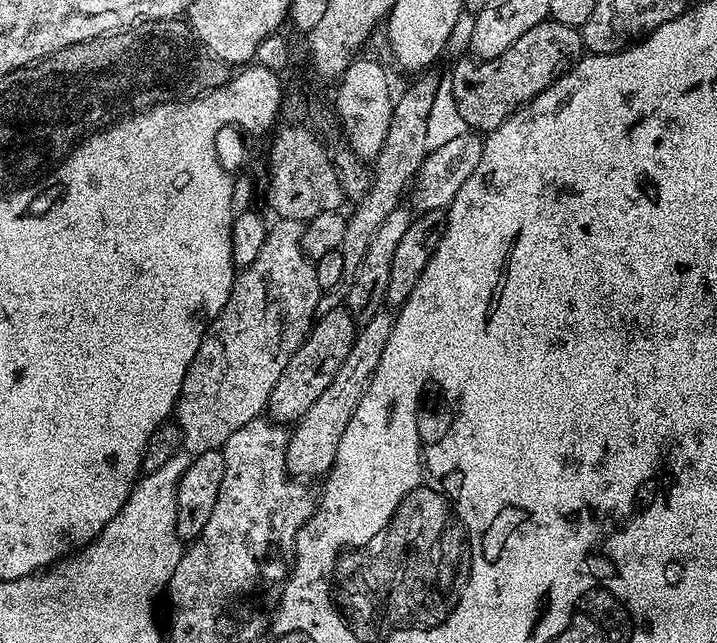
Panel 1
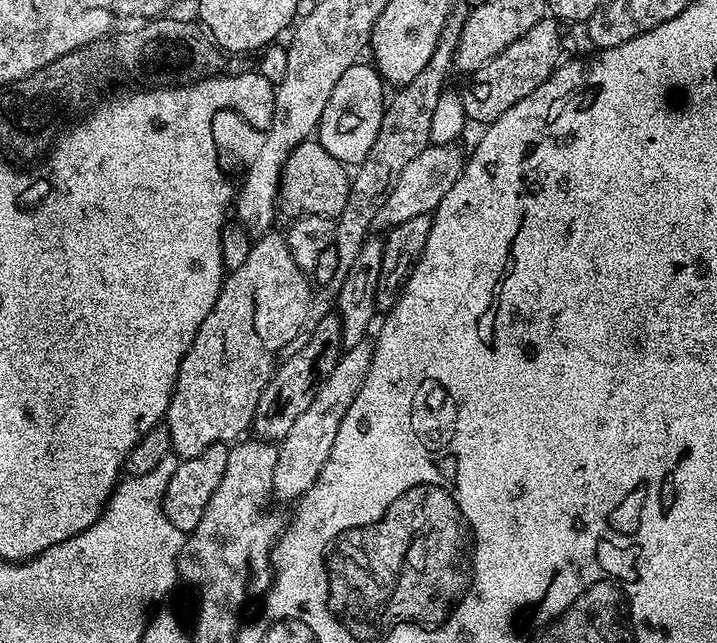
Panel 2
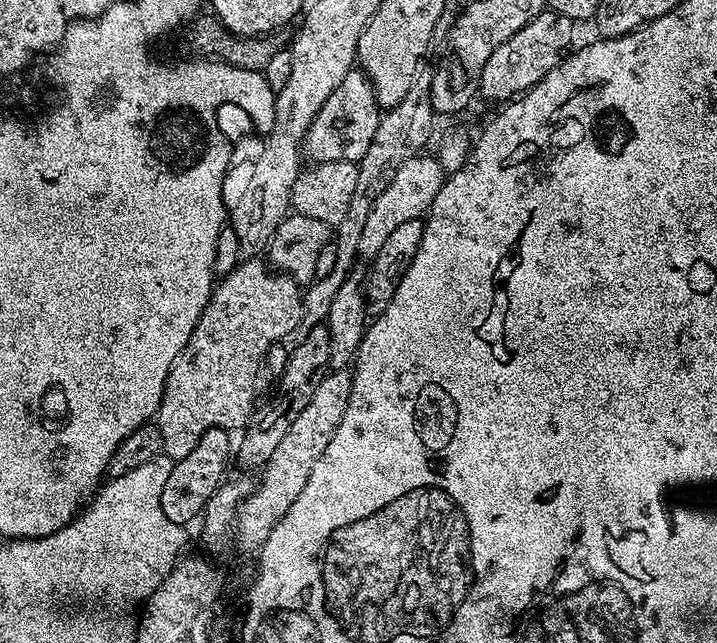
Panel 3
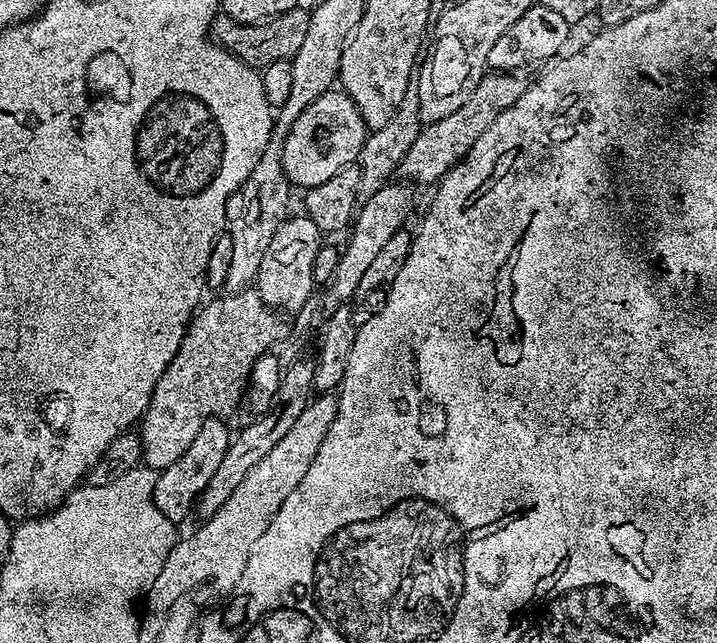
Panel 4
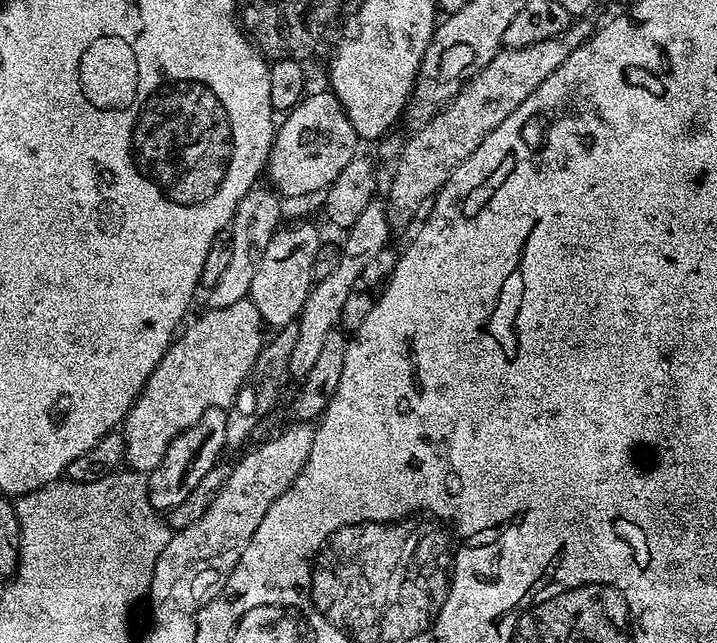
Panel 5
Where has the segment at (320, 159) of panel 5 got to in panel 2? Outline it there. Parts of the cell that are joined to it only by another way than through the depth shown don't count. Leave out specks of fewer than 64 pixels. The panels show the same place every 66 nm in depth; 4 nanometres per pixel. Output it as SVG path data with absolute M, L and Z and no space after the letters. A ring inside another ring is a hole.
M358 62L350 66L346 74L342 74L338 86L334 86L330 94L330 102L326 102L326 110L322 110L318 125L318 139L326 154L334 154L334 158L338 158L346 166L359 166L364 161L382 126L386 107L384 91L384 79L371 63Z

